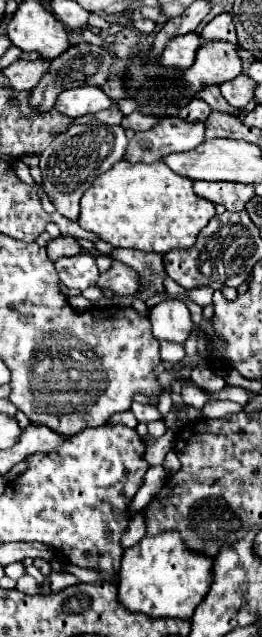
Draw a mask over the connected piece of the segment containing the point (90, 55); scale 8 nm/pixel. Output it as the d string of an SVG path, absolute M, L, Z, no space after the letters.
M86 42L72 46L68 52L64 52L56 60L52 60L52 64L50 64L48 72L44 74L44 78L40 80L40 84L36 84L36 88L30 90L30 108L34 112L50 112L54 108L56 96L60 92L78 88L78 86L102 86L108 80L110 64L112 64L112 56L100 46L92 46Z

